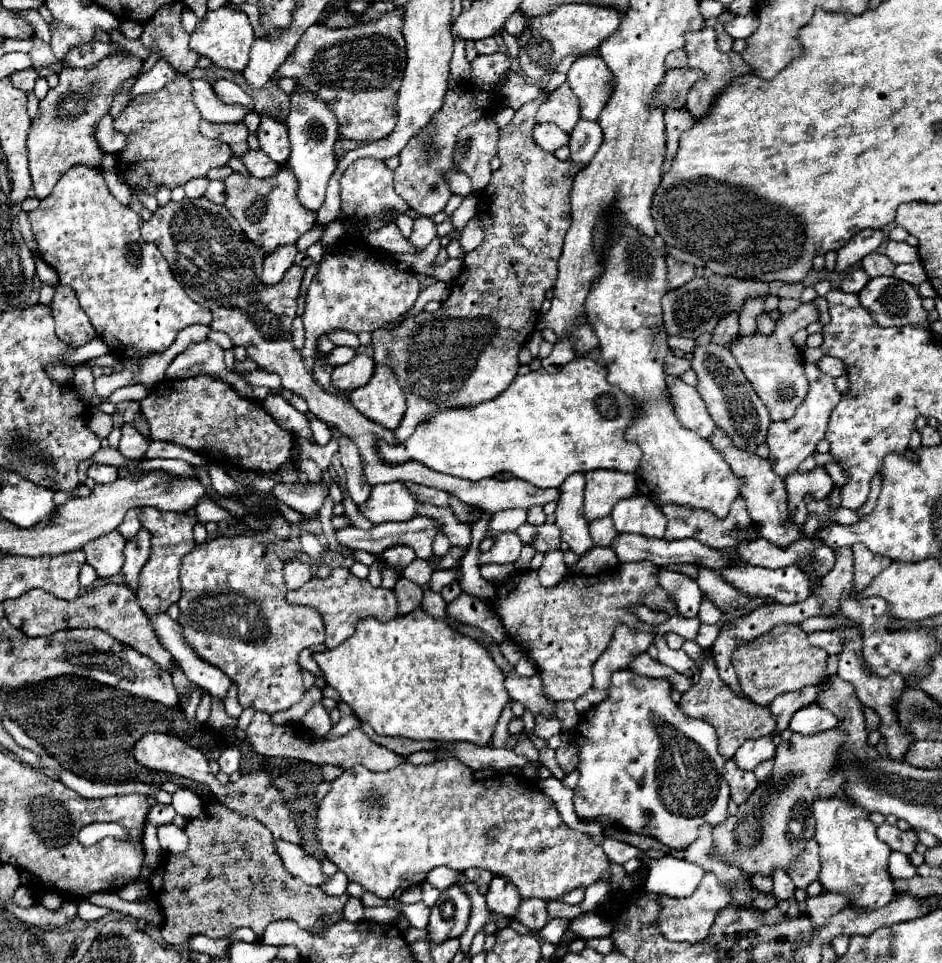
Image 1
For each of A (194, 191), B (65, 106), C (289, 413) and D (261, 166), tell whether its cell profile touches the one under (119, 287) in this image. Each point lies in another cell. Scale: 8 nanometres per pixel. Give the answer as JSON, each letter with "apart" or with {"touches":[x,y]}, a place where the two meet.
{"A":"apart","B":{"touches":[64,173]},"C":"apart","D":"apart"}

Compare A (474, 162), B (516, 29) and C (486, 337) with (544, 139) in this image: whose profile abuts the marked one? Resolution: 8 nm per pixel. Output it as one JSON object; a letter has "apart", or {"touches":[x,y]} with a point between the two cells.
{"A":"apart","B":"apart","C":{"touches":[536,144]}}

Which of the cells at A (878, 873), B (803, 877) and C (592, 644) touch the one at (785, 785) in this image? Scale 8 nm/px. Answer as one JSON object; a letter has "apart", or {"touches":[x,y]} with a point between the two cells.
{"A":{"touches":[811,811]},"B":{"touches":[801,855]},"C":"apart"}

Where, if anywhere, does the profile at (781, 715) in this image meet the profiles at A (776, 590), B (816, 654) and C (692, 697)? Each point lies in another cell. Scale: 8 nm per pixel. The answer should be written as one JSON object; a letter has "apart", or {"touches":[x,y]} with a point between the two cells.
{"A":"apart","B":{"touches":[792,690]},"C":{"touches":[774,717]}}

